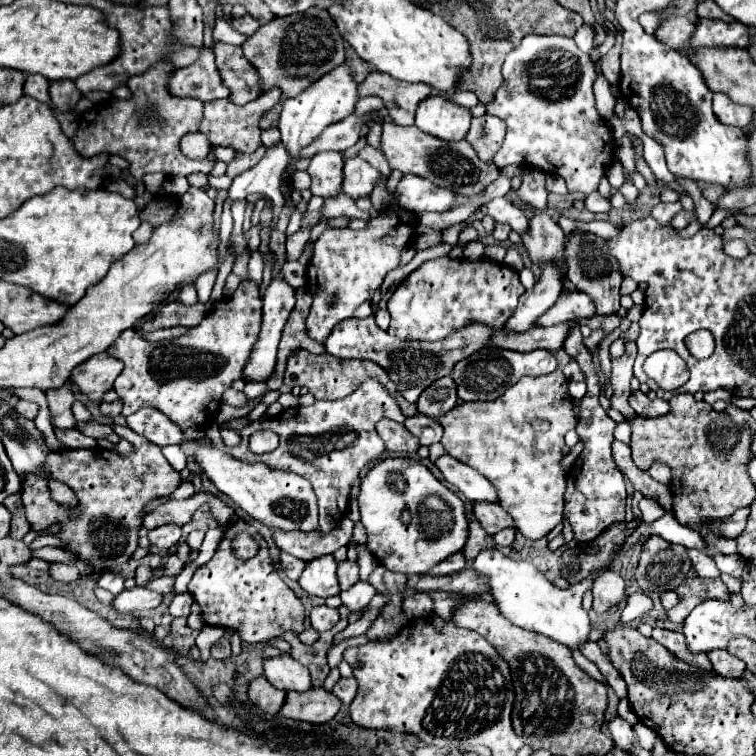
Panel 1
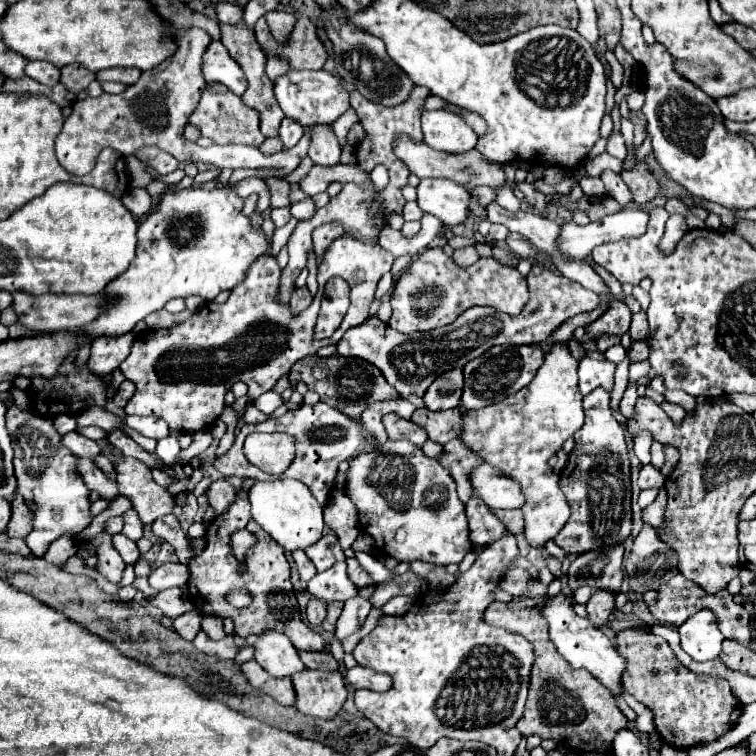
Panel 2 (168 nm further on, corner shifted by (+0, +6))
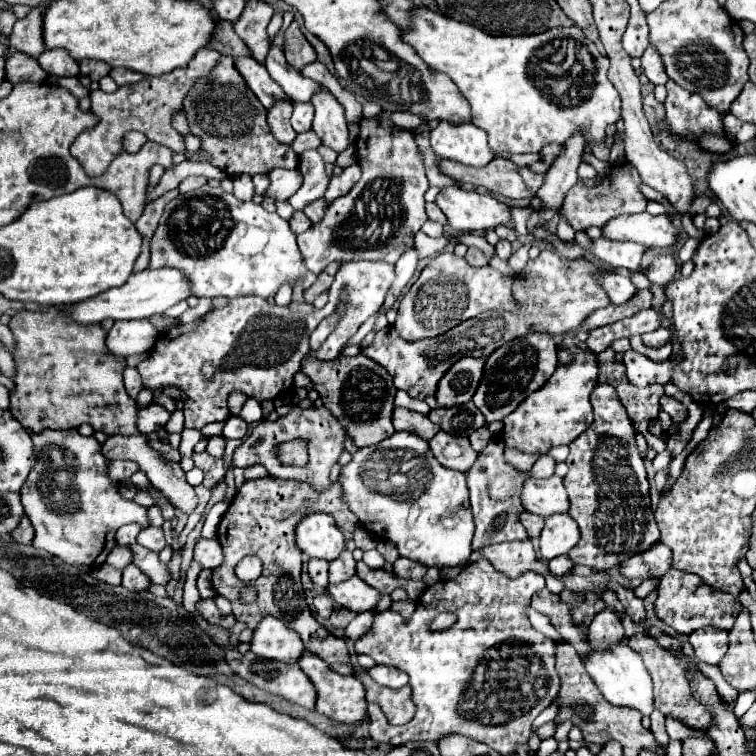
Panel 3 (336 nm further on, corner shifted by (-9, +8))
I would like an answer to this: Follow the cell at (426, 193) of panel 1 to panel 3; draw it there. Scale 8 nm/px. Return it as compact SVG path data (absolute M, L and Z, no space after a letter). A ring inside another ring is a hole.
M446 186L440 190L436 204L446 214L448 224L452 226L456 234L476 232L476 230L486 232L486 230L494 230L496 226L514 226L512 216L510 216L510 206L506 206L504 202L500 202L498 198L490 194L478 194L478 192L468 192L464 188L458 188L458 186Z

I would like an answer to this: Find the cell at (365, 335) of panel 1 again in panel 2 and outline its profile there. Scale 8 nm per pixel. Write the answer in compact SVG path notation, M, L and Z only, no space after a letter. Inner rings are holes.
M533 264L527 276L527 285L530 292L529 302L517 316L507 316L493 308L475 306L465 310L457 318L457 322L451 322L449 326L413 334L401 334L389 328L377 316L371 316L363 324L353 326L343 334L337 344L337 352L341 356L355 356L373 362L385 374L387 382L401 394L401 398L421 408L425 390L445 370L461 368L465 362L477 358L495 344L541 344L557 326L561 326L561 322L575 314L593 310L601 302L601 298L591 290L553 272L543 264Z

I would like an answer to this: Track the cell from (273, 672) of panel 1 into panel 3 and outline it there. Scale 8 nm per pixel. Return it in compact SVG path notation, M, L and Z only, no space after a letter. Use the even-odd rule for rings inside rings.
M264 616L258 628L254 628L250 650L256 656L266 656L270 660L294 664L300 660L304 644L300 636L292 628L288 628L282 620L274 616Z

